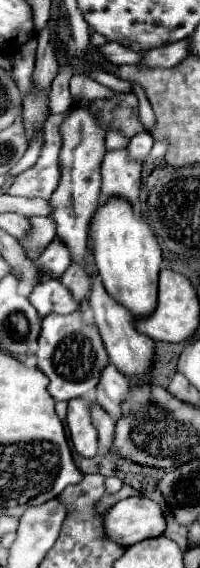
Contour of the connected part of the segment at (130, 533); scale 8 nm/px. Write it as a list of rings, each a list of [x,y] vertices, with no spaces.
[[[129,497],[103,513],[103,533],[129,547],[147,537],[159,537],[165,531],[165,519],[159,505],[147,497]]]

